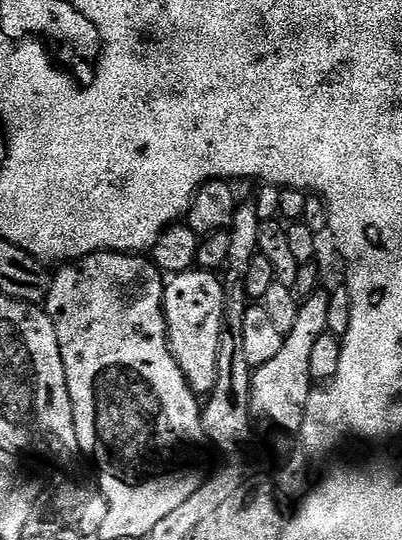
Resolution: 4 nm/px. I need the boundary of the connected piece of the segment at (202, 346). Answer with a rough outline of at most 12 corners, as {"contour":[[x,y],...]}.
{"contour":[[196,266],[163,285],[167,341],[189,386],[217,380],[224,281]]}

